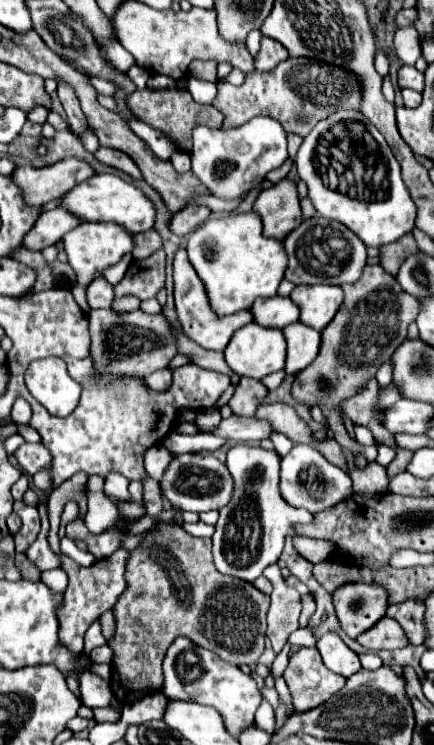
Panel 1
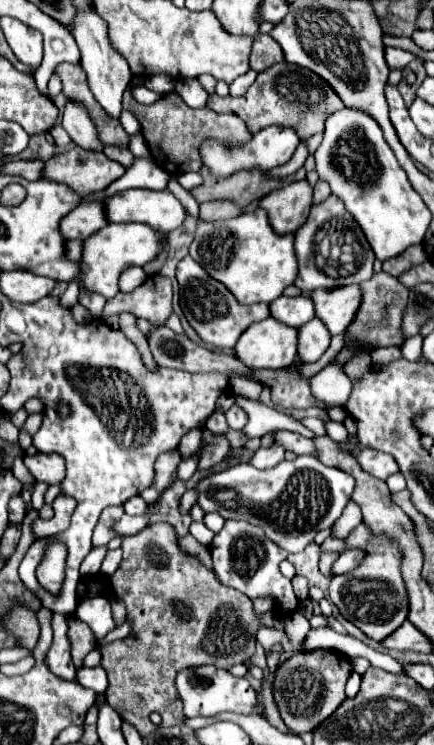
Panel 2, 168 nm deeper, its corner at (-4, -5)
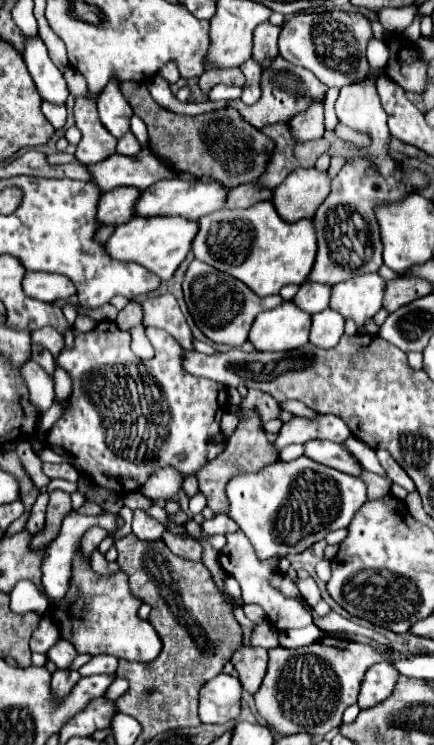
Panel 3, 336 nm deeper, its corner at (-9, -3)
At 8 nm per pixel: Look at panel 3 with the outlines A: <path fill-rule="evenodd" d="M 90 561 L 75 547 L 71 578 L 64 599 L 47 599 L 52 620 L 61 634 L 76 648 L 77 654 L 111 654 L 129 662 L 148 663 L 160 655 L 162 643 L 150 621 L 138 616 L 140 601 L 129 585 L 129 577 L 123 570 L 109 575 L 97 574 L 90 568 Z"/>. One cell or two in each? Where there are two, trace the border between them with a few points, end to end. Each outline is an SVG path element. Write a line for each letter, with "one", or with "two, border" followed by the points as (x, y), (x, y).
A: one

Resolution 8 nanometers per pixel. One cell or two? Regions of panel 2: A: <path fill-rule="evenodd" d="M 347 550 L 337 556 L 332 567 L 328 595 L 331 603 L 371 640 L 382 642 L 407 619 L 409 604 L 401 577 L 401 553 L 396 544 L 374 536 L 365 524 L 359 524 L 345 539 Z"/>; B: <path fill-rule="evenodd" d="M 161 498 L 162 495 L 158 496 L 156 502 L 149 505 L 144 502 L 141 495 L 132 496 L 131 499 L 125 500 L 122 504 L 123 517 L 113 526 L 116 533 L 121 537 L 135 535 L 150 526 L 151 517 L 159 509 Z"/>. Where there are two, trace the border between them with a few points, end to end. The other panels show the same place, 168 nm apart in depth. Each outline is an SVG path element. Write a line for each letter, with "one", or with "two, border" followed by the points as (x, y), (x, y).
A: two, border (347, 549), (359, 547), (365, 553), (365, 556), (350, 571), (334, 575)
B: two, border (148, 505), (141, 514), (131, 515), (126, 512), (124, 513)

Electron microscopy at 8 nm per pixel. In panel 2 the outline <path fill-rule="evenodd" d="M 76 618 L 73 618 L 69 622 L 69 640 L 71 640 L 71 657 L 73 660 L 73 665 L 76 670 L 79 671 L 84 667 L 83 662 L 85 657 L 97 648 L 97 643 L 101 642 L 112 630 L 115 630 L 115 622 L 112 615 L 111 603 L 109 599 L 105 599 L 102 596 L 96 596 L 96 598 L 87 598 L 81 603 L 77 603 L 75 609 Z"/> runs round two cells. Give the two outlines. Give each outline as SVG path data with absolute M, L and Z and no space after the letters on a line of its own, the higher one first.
M105 597L87 598L87 600L77 603L74 612L79 620L91 628L97 643L101 642L112 630L115 630L111 603Z
M77 617L69 622L69 632L67 633L69 640L71 640L73 665L79 671L84 667L83 662L88 653L97 648L97 640L95 640L95 635L91 628Z

